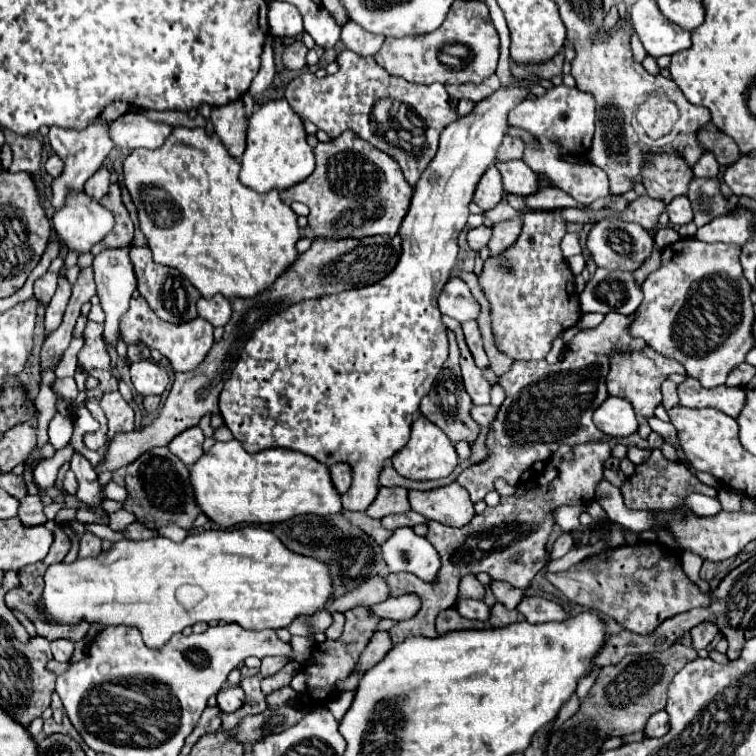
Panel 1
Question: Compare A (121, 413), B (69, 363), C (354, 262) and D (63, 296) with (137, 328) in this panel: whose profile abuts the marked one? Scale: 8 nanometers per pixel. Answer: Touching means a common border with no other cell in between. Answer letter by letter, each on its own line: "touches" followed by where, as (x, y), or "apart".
A: apart
B: apart
C: touches (199, 364)
D: apart

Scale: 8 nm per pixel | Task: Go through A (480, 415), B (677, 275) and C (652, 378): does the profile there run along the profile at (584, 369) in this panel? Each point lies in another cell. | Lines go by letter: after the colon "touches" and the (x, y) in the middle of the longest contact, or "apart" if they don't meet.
A: touches (495, 418)
B: touches (633, 334)
C: touches (608, 364)

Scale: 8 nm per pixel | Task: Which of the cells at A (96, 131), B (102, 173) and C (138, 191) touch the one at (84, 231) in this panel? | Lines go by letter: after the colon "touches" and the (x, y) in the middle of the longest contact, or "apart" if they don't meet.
A: touches (66, 195)
B: touches (90, 196)
C: apart

